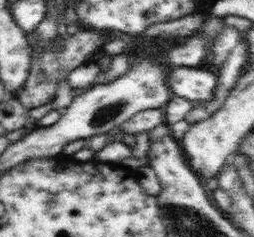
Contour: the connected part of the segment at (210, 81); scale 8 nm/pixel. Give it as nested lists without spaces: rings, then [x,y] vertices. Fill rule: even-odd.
[[[201,66],[174,67],[167,77],[174,96],[187,100],[210,101],[218,85],[217,72]]]

